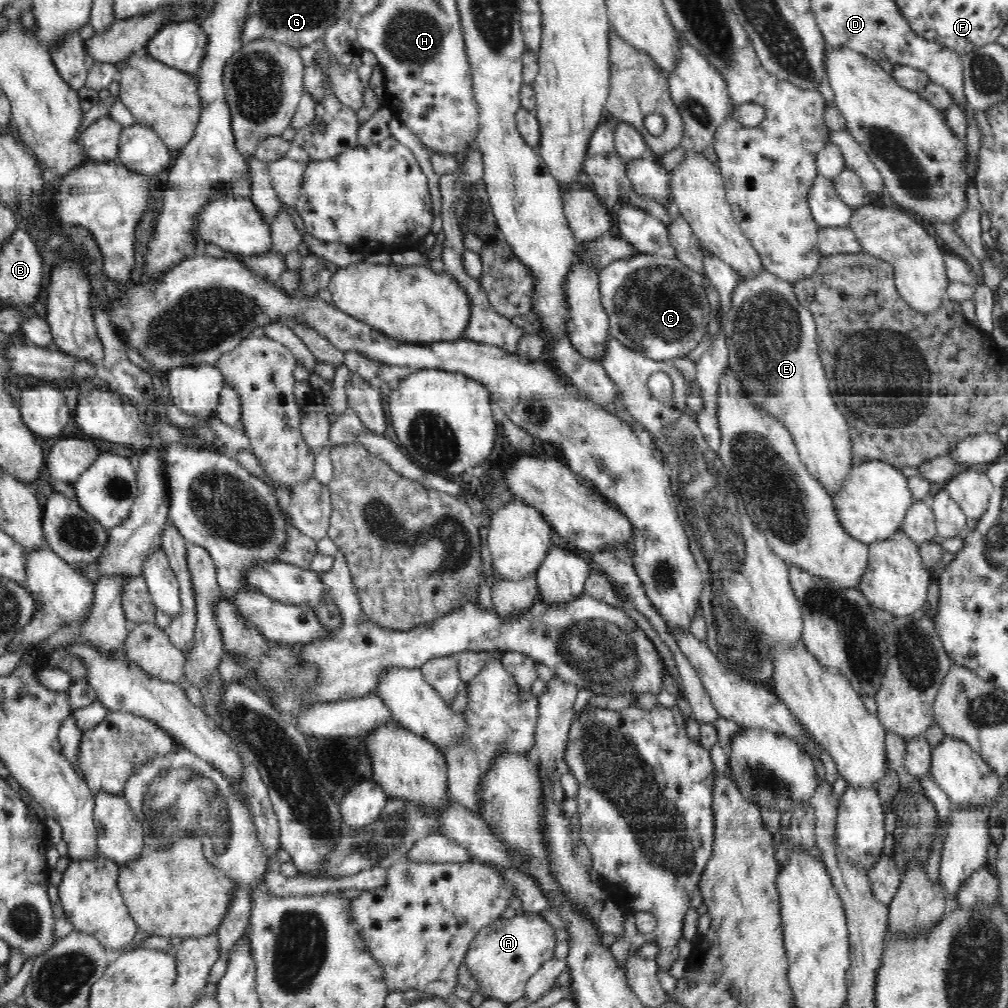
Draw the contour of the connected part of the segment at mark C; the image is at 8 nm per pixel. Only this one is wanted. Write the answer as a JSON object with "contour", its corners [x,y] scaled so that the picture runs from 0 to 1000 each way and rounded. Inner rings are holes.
{"contour":[[[636,251],[625,257],[605,260],[595,268],[594,291],[597,304],[603,311],[605,333],[641,355],[658,359],[682,353],[691,344],[699,333],[704,308],[708,303],[708,295],[702,288],[698,274],[687,269],[669,253],[661,255],[657,252]]]}

